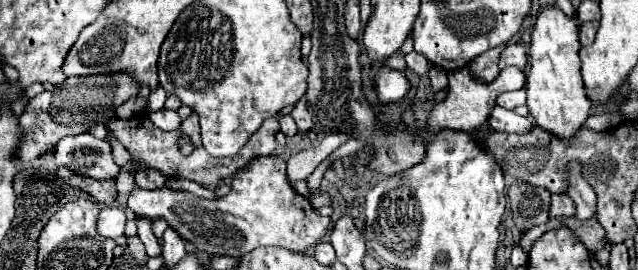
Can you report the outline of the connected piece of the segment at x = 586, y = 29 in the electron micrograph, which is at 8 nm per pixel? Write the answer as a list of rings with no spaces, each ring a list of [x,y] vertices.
[[[594,21],[594,23],[582,23],[580,25],[580,43],[582,43],[582,47],[594,43],[596,29],[598,29],[598,21]]]

